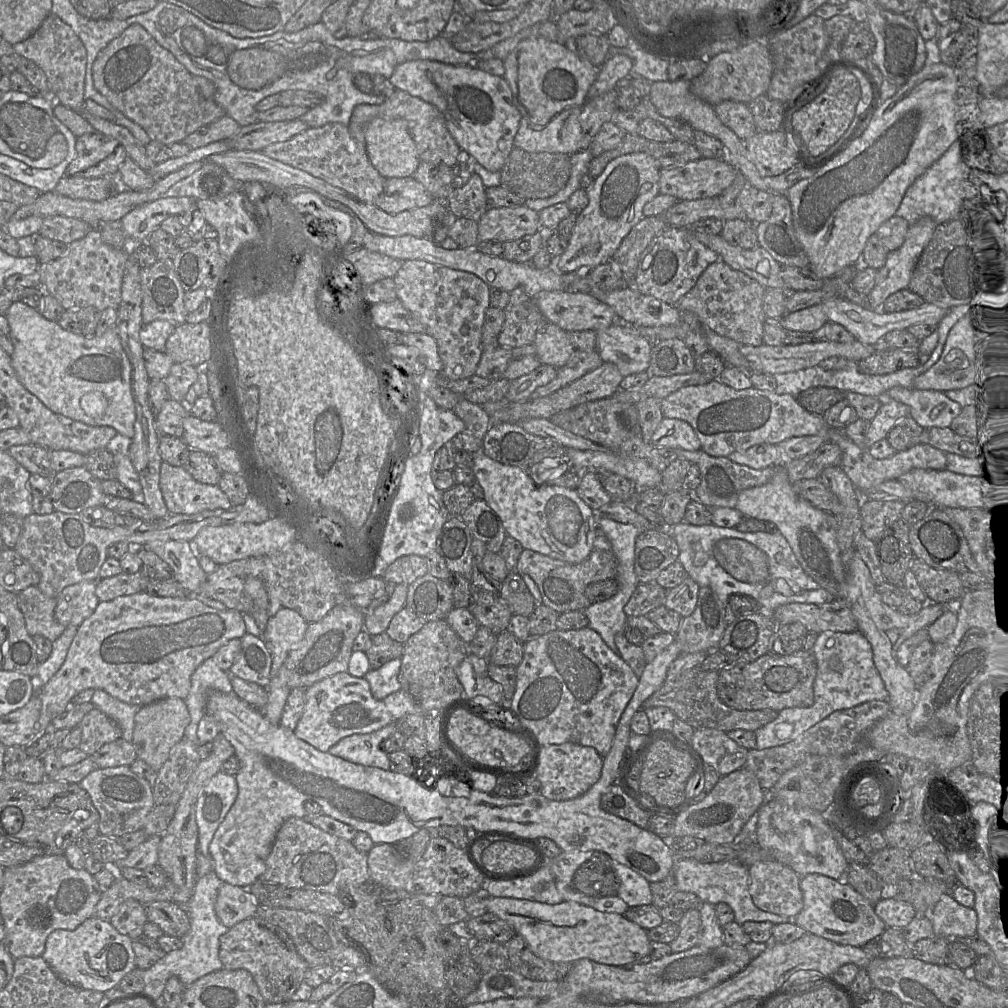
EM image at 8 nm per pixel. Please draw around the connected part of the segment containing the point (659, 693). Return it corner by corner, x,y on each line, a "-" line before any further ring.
701,667
686,670
671,680
665,680
663,685
644,701
641,709
667,707
693,729
717,729
725,733
732,730
755,732
777,717
778,712
769,709
735,710
726,706
717,696
717,677
718,672
705,671

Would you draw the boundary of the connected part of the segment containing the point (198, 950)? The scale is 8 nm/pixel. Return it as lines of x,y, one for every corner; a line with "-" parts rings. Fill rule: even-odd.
200,852
197,853
197,874
198,880
192,897
185,907
190,917
190,929
182,938
183,946
180,949
166,953
149,969
144,971
144,990
140,994
153,1000
157,1001
161,998
170,977
177,977
187,987
202,976
223,968
219,958
219,938
229,928
219,921
215,912
215,902
219,888
224,882
212,870
211,857

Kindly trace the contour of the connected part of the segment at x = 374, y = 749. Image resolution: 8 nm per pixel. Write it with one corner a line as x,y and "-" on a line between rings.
391,723
371,733
353,734
342,738
327,752
355,764
390,770
384,743
395,731
396,724

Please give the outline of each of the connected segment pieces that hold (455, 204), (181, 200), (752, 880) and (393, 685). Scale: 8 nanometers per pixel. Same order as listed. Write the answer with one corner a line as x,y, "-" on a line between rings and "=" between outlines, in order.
474,172
465,185
453,189
446,205
454,217
478,221
488,210
481,177
=
188,197
161,198
135,208
120,220
120,227
130,244
145,243
150,234
171,216
194,212
196,200
=
768,859
748,866
749,893
755,906
764,912
796,917
803,908
800,876
790,867
=
396,658
385,663
378,669
370,669
365,675
369,682
371,693
377,700
382,700
388,695
402,689
399,681
401,658

